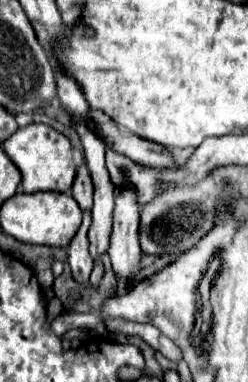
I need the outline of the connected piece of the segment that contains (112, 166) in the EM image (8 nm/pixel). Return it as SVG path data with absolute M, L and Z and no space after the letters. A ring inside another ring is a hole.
M106 147L106 167L108 167L110 177L112 177L114 183L120 183L120 171L122 171L122 169L138 171L138 169L134 169L134 163L132 163L126 155L120 155L120 153L114 151L112 147Z

